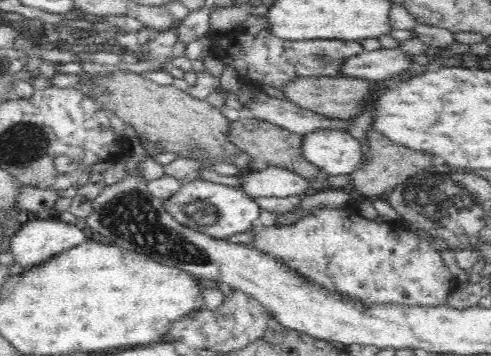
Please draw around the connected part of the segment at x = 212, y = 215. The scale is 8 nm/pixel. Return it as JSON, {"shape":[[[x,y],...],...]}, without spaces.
{"shape":[[[208,180],[184,183],[176,194],[163,201],[163,208],[178,224],[189,231],[200,232],[201,235],[216,240],[228,239],[254,228],[261,210],[253,198],[242,190],[214,184]]]}

